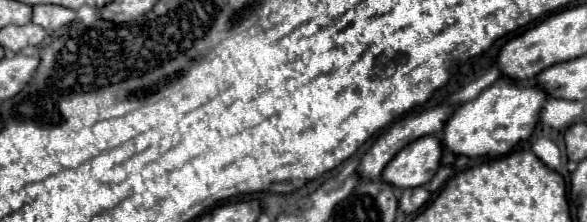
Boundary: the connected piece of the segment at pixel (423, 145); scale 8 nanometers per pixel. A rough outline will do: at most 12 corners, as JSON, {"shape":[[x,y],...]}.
{"shape":[[422,136],[402,148],[382,178],[396,188],[428,184],[444,146]]}

